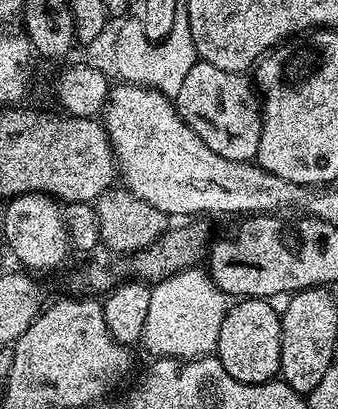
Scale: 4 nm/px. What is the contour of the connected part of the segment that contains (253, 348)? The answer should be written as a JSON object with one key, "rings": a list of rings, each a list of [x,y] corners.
{"rings":[[[243,298],[227,309],[215,352],[221,366],[246,384],[264,384],[279,376],[281,362],[281,312],[267,298]]]}

